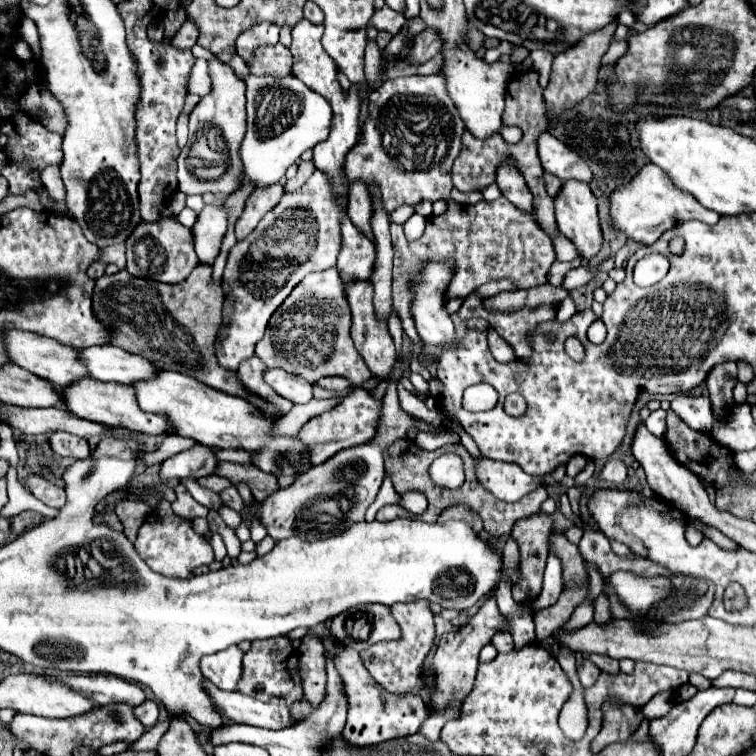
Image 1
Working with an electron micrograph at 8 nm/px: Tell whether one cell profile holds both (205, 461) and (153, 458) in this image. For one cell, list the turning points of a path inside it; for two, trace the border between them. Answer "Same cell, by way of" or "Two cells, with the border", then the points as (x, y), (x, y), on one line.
Two cells, with the border (160, 464), (163, 461), (165, 461), (165, 459), (169, 459), (169, 457), (172, 457), (174, 454), (193, 448), (194, 446), (201, 446)

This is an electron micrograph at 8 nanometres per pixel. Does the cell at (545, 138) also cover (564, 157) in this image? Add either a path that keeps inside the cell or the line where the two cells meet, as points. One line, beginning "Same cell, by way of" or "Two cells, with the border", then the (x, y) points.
Same cell, by way of (552, 157)

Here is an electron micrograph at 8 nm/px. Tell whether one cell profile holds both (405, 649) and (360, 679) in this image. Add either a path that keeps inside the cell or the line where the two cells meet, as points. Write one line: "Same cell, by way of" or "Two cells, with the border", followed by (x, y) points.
Two cells, with the border (360, 652), (362, 664), (365, 665), (373, 679), (379, 685), (382, 685), (382, 688), (389, 691), (389, 693), (394, 693), (398, 696), (421, 693)

